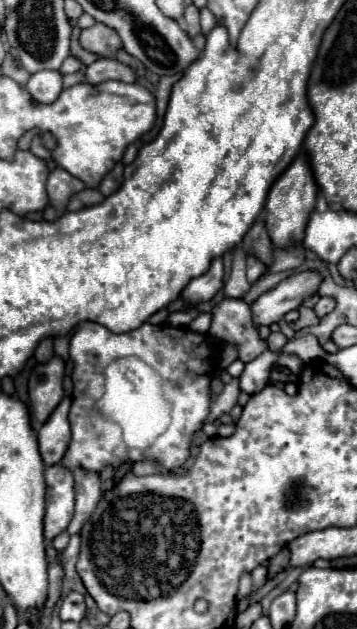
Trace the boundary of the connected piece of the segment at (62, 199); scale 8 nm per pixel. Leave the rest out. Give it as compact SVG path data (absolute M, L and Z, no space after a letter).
M54 169L48 177L48 183L46 183L50 205L54 209L58 209L60 213L66 211L70 197L82 189L84 189L84 183L80 183L80 179L68 175L64 169Z

